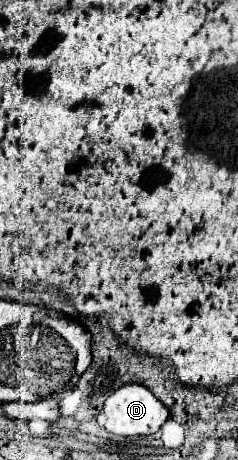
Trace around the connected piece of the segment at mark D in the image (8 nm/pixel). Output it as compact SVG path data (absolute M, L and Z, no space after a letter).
M125 384L105 400L105 428L117 436L147 436L155 434L169 418L169 408L159 402L143 384Z

